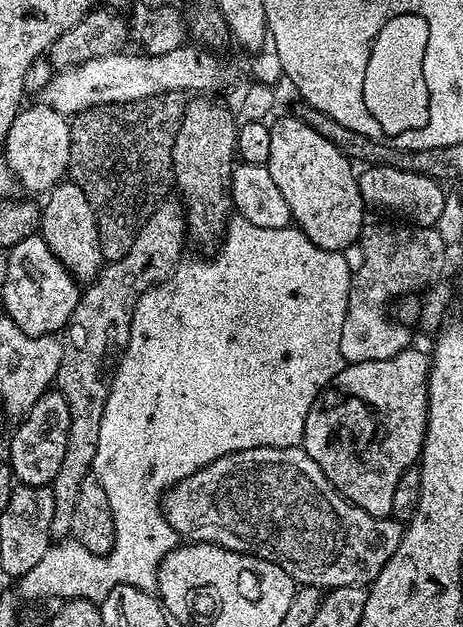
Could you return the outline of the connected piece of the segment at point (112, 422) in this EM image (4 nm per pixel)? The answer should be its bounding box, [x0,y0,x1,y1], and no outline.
[18,216,353,604]

